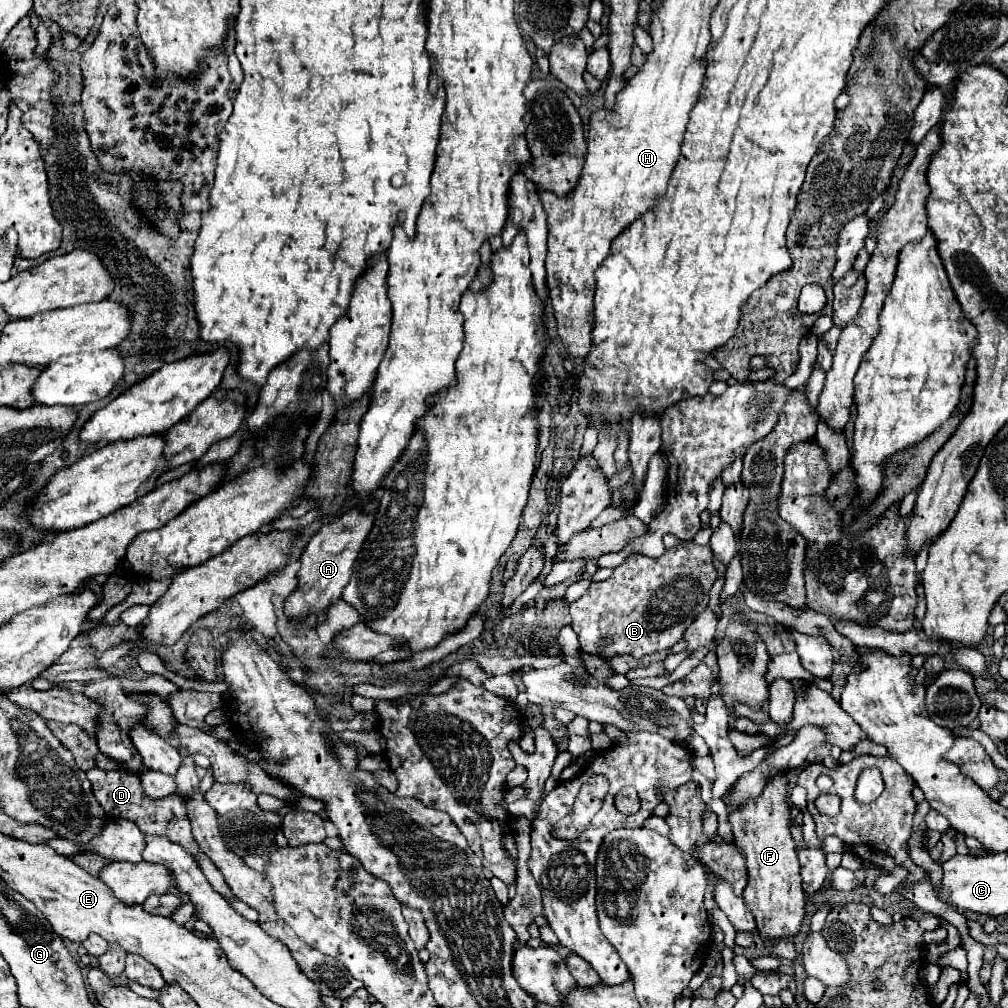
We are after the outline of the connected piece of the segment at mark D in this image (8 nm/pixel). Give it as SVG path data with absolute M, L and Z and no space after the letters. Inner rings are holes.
M92 768L92 770L86 772L86 776L92 782L92 790L94 790L94 796L96 796L98 804L104 808L104 812L108 816L128 818L144 834L168 836L172 842L182 844L192 854L192 844L196 844L196 840L192 836L192 828L190 828L190 822L188 822L188 816L186 816L186 798L184 796L172 794L172 796L154 800L154 798L144 794L140 778L132 776L130 772L124 772L124 770L106 772L106 770L100 770L100 768Z

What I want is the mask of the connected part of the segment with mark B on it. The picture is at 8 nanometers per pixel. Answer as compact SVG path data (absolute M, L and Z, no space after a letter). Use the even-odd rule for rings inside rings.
M682 540L660 558L628 556L604 582L592 582L584 596L570 604L572 628L580 644L600 644L600 656L632 654L642 658L674 646L688 624L708 606L708 592L716 578L710 546Z

